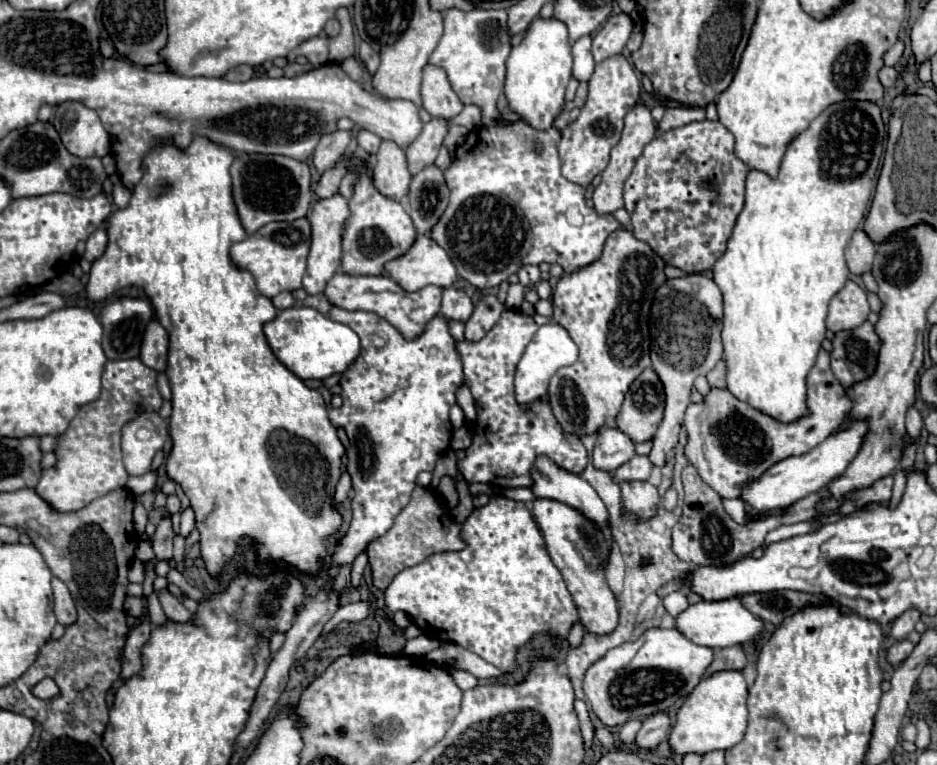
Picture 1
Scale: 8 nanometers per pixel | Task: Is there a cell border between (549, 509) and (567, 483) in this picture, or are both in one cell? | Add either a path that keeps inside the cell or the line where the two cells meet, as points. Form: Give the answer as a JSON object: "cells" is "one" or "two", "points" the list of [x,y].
{"cells":"two","points":[[537,497],[563,502],[574,508],[574,510],[579,510],[584,515],[584,518],[596,524],[597,529],[601,531],[608,530]]}

